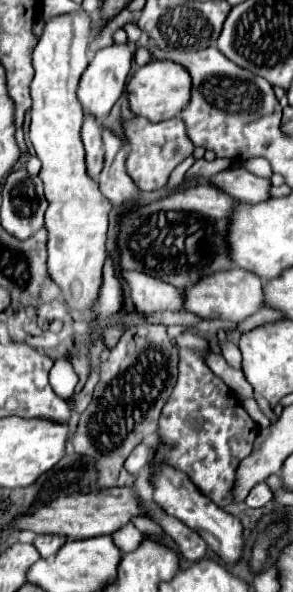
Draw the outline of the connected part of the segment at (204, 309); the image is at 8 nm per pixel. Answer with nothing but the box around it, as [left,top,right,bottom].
[185,268,267,322]

